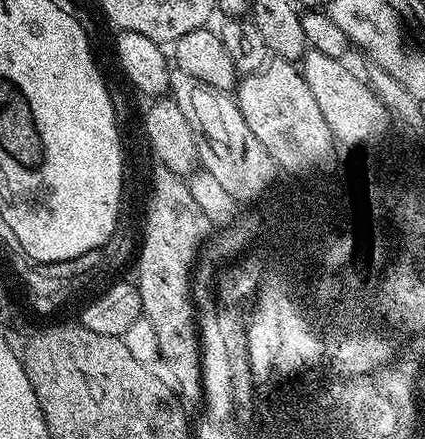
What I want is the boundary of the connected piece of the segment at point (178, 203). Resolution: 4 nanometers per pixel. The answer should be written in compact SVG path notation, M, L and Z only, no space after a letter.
M162 169L156 171L156 175L151 179L151 200L147 203L147 224L145 224L144 227L142 224L141 242L137 247L137 262L139 261L139 284L137 283L137 290L141 297L141 305L143 306L142 316L153 325L154 332L157 333L157 349L159 350L158 362L160 364L163 363L164 369L175 378L173 387L177 392L178 398L182 400L184 404L195 402L198 404L200 400L204 398L203 373L200 367L200 332L197 330L195 304L192 302L191 281L192 270L196 263L196 256L200 248L203 247L205 240L212 234L213 224L209 217L205 217L205 213L201 213L201 205L197 205L197 201L193 201L193 193L191 192L190 186L188 186L180 176L173 174L171 171L164 171Z

